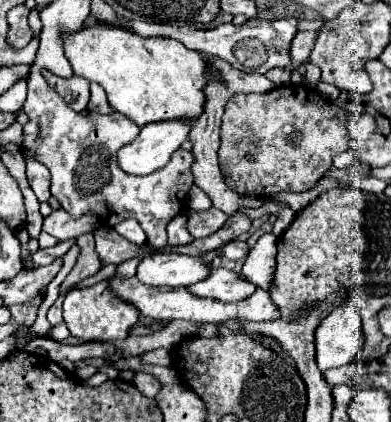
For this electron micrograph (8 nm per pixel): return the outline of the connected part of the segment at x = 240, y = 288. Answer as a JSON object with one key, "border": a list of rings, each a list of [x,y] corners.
{"border":[[[212,268],[206,280],[188,286],[188,290],[204,298],[216,298],[222,302],[238,302],[252,296],[256,292],[256,286],[248,284],[246,278],[242,278],[240,274],[232,270]]]}

